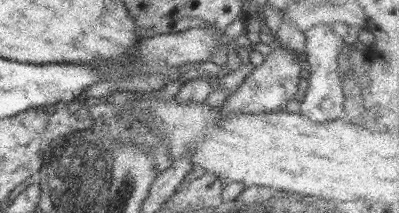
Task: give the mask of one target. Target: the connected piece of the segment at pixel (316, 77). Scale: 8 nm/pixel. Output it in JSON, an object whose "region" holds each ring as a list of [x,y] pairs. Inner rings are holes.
{"region":[[[317,24],[304,32],[305,49],[300,56],[304,64],[308,65],[308,86],[307,91],[300,103],[299,113],[305,115],[310,121],[315,123],[326,123],[335,119],[343,118],[344,110],[342,104],[344,101],[341,90],[341,78],[337,76],[342,61],[339,57],[340,46],[343,40],[331,30],[329,24]]]}

